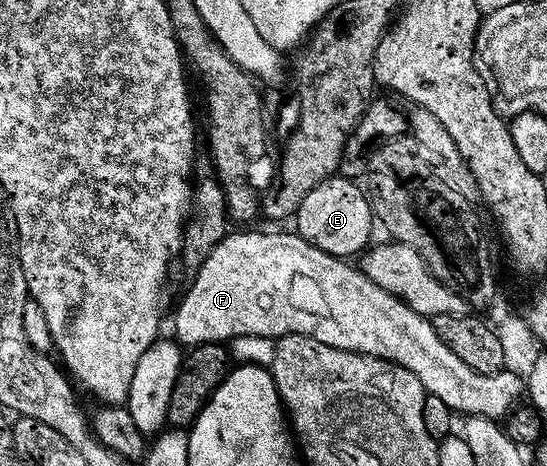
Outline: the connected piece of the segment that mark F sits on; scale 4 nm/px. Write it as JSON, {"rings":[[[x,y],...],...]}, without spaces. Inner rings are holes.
{"rings":[[[241,229],[239,233],[234,231],[228,232],[227,235],[219,242],[215,248],[204,256],[200,267],[194,272],[194,277],[187,293],[184,295],[181,303],[177,307],[173,325],[175,327],[176,340],[185,347],[199,346],[202,343],[226,342],[235,339],[237,336],[265,336],[267,338],[280,339],[287,335],[301,335],[313,337],[315,341],[321,342],[323,345],[329,345],[330,348],[341,349],[345,352],[357,352],[359,355],[376,356],[379,359],[388,360],[391,363],[399,364],[405,369],[409,369],[411,373],[419,381],[426,394],[433,395],[444,401],[445,405],[449,405],[453,413],[464,416],[481,416],[493,420],[506,416],[512,410],[513,405],[518,404],[524,396],[526,390],[526,382],[521,375],[517,375],[504,369],[497,374],[477,373],[469,368],[465,361],[457,354],[453,353],[447,345],[441,341],[440,335],[436,332],[434,322],[428,317],[417,313],[413,309],[409,309],[407,303],[402,299],[397,299],[395,295],[389,294],[387,290],[381,289],[380,286],[370,281],[366,274],[360,268],[351,267],[344,258],[335,255],[329,255],[324,250],[317,249],[316,246],[305,241],[298,235],[298,232],[289,231],[247,231],[251,229]]]}

